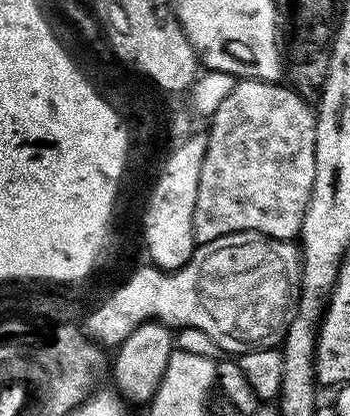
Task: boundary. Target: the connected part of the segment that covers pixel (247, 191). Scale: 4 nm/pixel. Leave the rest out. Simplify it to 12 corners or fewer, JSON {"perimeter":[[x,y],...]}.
{"perimeter":[[241,79],[209,120],[195,240],[293,240],[315,110]]}

